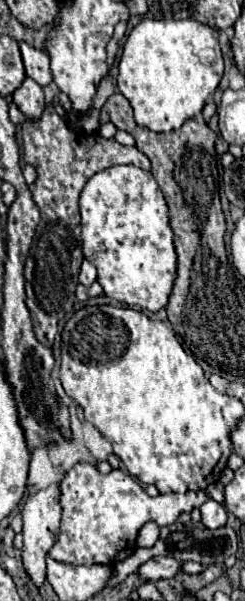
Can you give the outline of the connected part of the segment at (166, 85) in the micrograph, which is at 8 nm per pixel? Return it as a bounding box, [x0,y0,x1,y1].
[117,18,223,132]

